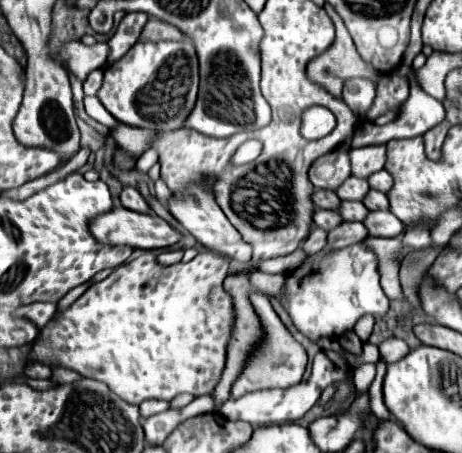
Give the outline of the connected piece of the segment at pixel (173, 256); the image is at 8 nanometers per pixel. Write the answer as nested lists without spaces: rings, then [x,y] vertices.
[[[164,251],[164,253],[158,255],[158,263],[174,265],[174,263],[182,261],[182,255],[184,255],[184,251]]]

